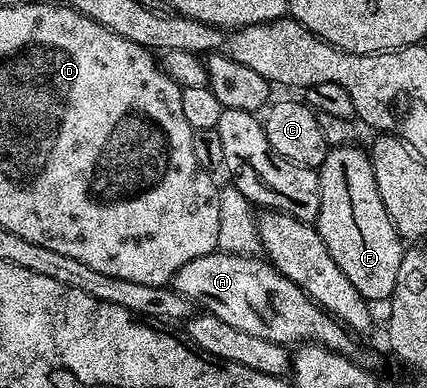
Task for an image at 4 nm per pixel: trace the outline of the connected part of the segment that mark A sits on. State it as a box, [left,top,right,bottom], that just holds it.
[172,250,382,372]

